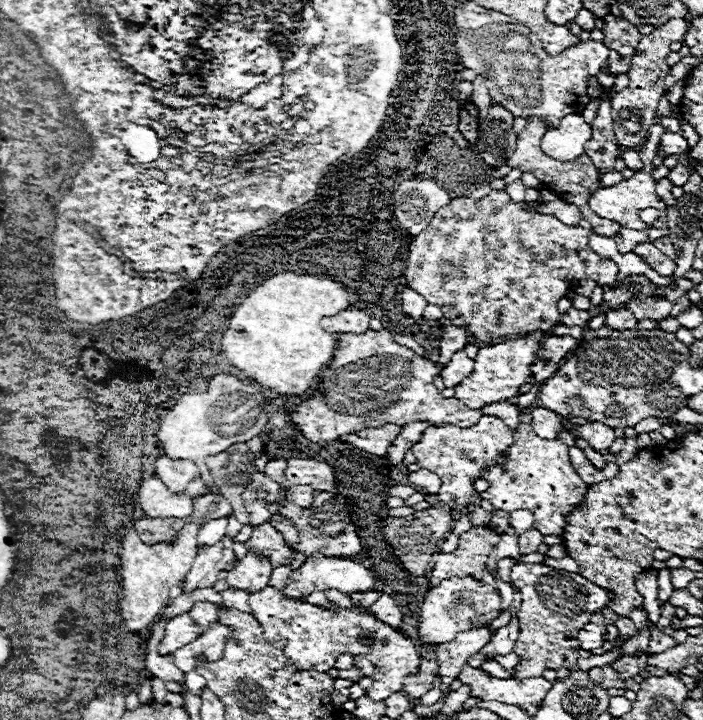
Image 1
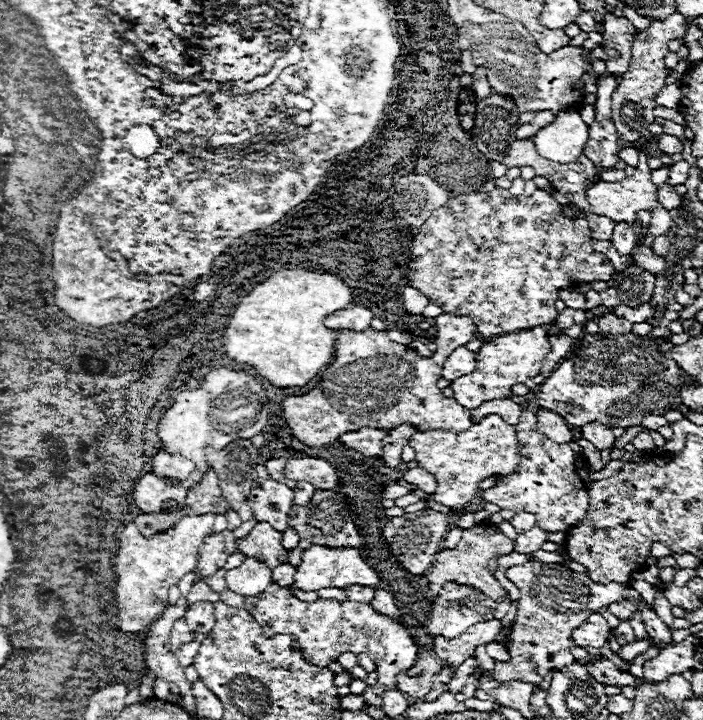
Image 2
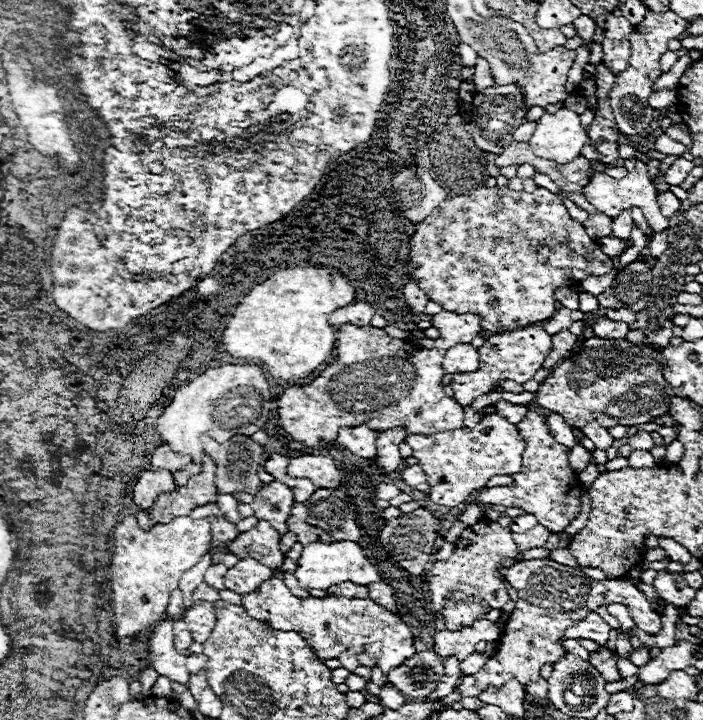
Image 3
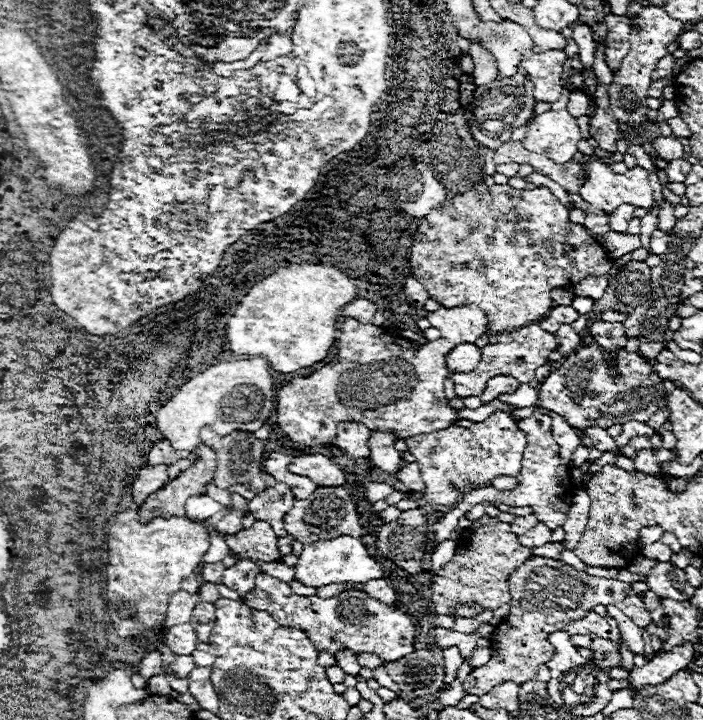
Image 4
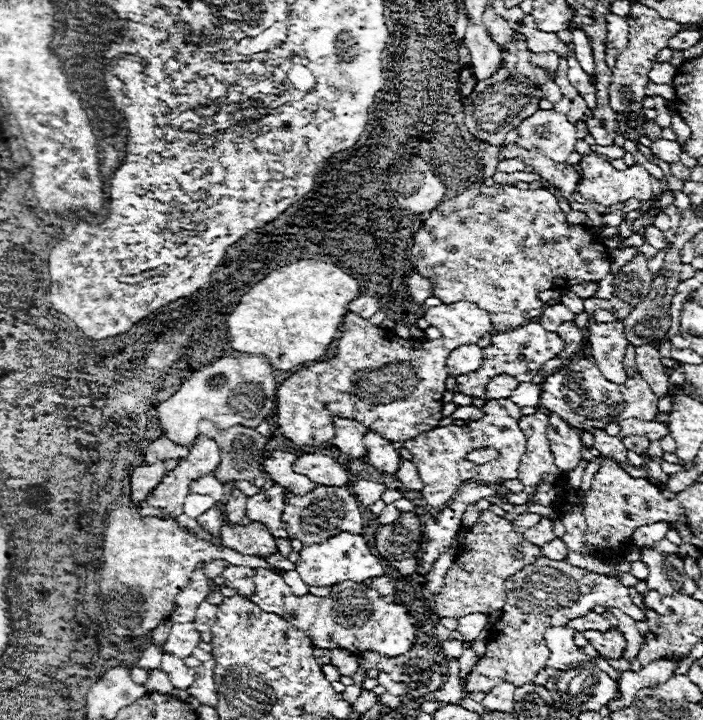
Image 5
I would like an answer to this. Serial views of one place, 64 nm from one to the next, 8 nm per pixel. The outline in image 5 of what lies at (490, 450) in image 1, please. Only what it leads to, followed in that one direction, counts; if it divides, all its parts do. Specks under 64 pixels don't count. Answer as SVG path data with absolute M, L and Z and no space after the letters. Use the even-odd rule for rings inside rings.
M490 400L484 408L486 416L478 422L468 422L463 426L450 424L438 427L434 430L418 434L414 438L408 438L404 442L404 448L412 452L412 462L418 468L418 476L424 482L422 498L428 506L438 508L452 502L452 496L456 496L458 488L464 482L480 482L480 484L496 484L502 480L518 478L518 466L520 458L526 452L526 436L518 428L518 420L510 418L504 408L496 404L496 400ZM494 446L498 450L498 458L485 464L474 464L466 458L468 452L478 448Z

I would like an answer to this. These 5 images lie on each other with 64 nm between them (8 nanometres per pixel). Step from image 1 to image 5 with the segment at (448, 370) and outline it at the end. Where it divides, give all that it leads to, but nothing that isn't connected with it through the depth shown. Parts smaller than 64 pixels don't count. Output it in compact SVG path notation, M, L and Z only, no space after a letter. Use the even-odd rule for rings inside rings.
M464 344L452 350L452 354L446 360L446 370L450 376L460 376L478 370L482 364L482 348L476 344Z

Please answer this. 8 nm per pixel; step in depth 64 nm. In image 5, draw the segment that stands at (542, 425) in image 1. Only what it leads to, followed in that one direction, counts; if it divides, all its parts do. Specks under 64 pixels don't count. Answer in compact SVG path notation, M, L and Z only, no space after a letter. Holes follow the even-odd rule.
M550 414L548 420L548 440L552 442L550 448L554 454L554 462L558 468L562 468L562 472L570 472L580 462L580 434L576 428L568 426L558 414Z

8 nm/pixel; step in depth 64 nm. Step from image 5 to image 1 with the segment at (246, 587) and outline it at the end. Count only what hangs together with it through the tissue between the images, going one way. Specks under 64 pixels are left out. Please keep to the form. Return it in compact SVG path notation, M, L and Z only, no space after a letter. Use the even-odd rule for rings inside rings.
M248 550L248 554L236 564L236 568L228 572L226 582L228 586L240 588L252 594L266 588L270 574L272 574L272 564L268 562L268 558L264 554Z

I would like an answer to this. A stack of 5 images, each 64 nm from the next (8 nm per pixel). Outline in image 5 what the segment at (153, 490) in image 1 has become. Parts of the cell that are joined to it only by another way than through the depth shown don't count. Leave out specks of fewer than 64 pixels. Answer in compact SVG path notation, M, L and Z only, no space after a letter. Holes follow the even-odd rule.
M156 462L156 464L144 464L144 466L138 466L134 472L132 472L132 478L130 478L130 488L132 488L132 502L142 502L158 484L160 480L164 478L166 470L164 470L164 462Z

